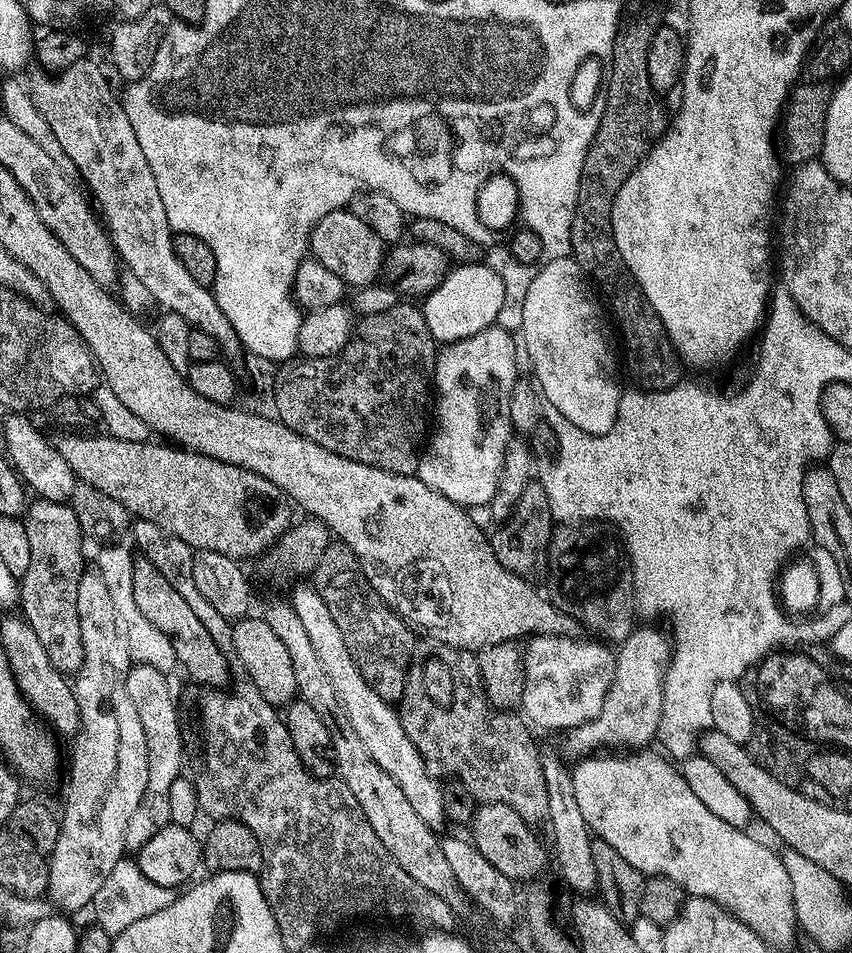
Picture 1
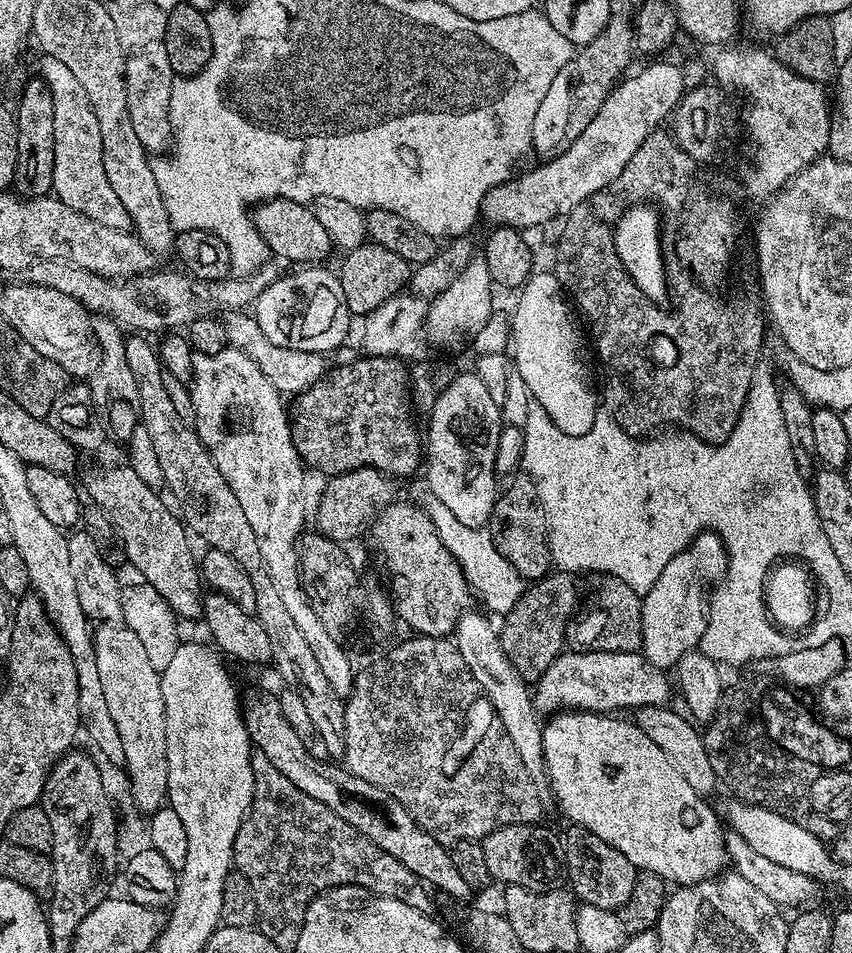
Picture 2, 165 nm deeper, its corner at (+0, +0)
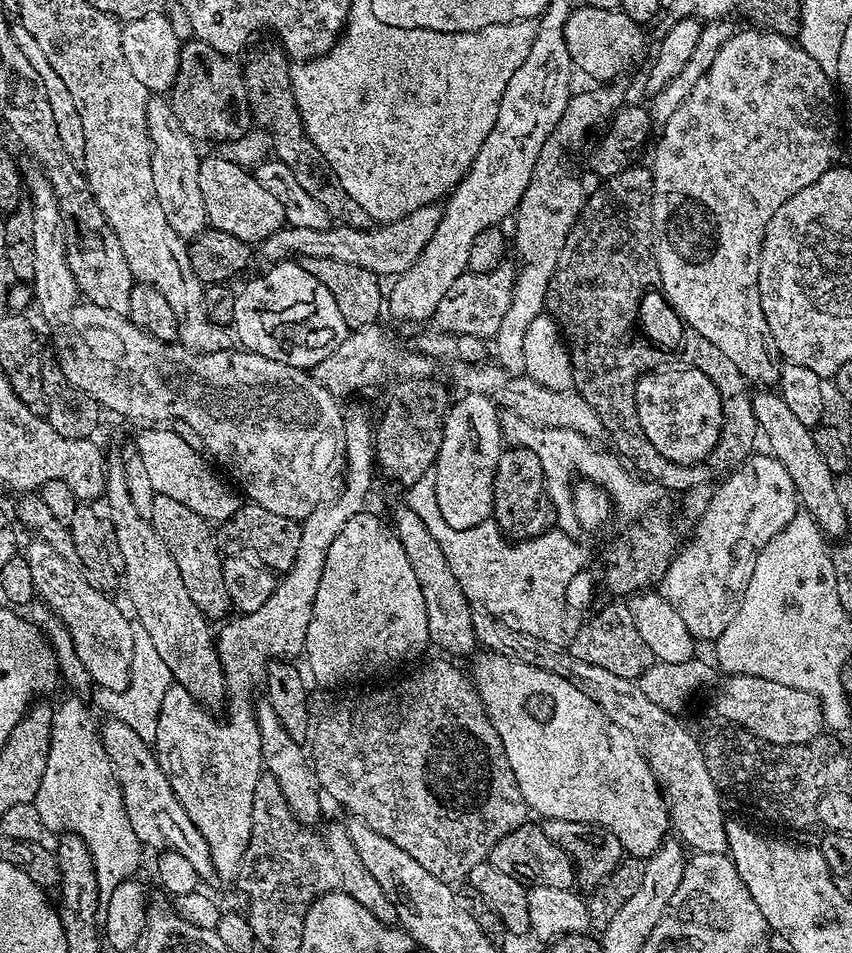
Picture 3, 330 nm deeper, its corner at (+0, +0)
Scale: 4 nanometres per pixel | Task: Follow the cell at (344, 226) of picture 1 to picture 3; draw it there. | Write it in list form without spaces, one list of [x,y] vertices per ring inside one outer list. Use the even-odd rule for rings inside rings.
[[[205,155],[198,166],[198,190],[202,192],[208,223],[218,230],[226,230],[226,234],[234,234],[234,238],[242,238],[242,242],[259,245],[267,236],[285,227],[282,202],[263,188],[245,165],[224,156]]]

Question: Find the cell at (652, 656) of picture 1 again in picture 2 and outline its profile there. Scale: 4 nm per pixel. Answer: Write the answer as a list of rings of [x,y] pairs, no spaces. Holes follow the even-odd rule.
[[[711,530],[699,532],[688,547],[683,548],[674,558],[670,558],[670,562],[666,562],[666,570],[662,570],[662,574],[658,574],[658,582],[654,582],[654,586],[650,586],[650,590],[643,593],[640,606],[642,610],[642,638],[644,639],[642,654],[655,668],[675,669],[676,663],[687,652],[693,651],[699,645],[702,634],[708,628],[709,597],[706,592],[704,596],[704,583],[707,580],[714,579],[713,581],[715,581],[717,578],[723,578],[727,569],[728,551],[724,549],[724,541]]]

